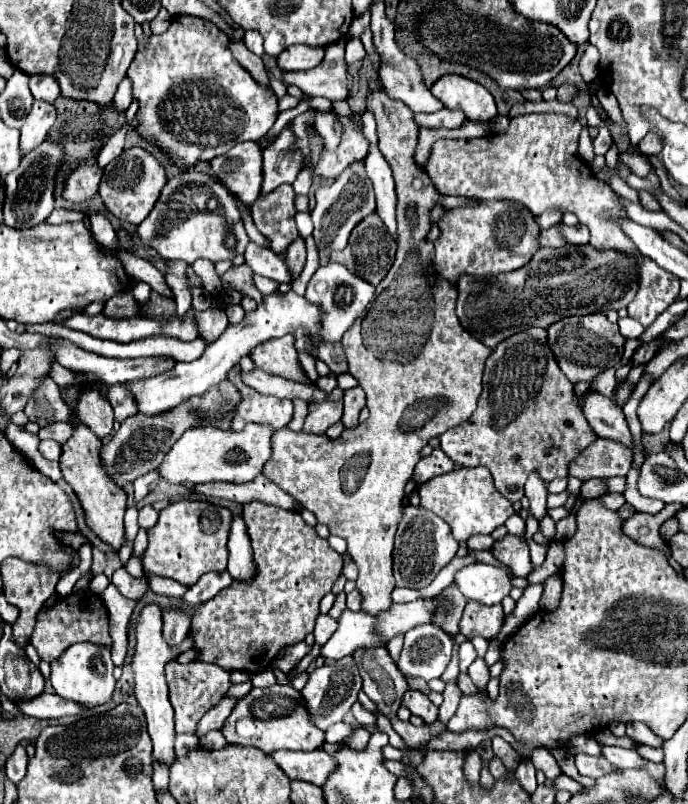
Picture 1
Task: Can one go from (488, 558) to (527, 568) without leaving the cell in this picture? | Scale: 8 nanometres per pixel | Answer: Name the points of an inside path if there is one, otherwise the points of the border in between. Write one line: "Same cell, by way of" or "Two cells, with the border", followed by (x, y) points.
Two cells, with the border (490, 551), (501, 564), (509, 568), (509, 575)

